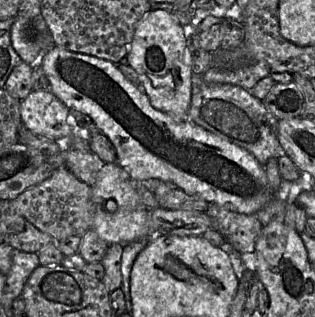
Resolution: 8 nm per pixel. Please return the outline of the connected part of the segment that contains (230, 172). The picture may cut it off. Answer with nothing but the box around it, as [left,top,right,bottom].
[36,46,275,215]

